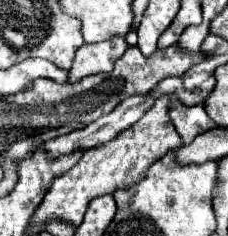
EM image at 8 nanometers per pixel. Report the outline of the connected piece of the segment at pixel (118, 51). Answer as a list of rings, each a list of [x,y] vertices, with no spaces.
[[[112,37],[104,43],[82,45],[76,51],[72,69],[68,71],[68,83],[76,83],[88,75],[110,73],[114,69],[114,63],[124,55],[126,49],[128,45],[122,37]]]

